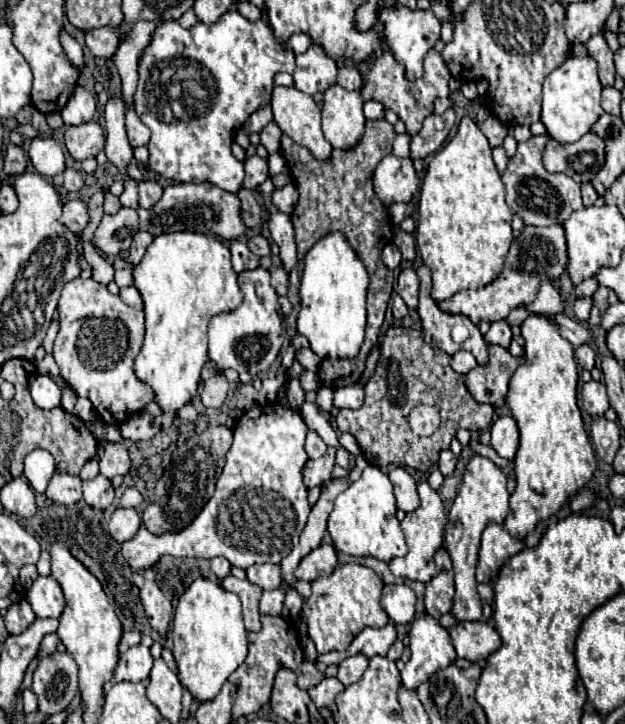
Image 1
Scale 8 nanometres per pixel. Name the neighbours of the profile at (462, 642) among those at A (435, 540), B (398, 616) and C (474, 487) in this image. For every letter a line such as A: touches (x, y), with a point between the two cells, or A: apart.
A: apart
B: apart
C: touches (469, 620)

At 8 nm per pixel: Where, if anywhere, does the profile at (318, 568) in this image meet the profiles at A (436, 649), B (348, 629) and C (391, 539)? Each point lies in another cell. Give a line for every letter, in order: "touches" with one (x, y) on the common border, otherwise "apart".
A: apart
B: touches (326, 575)
C: touches (335, 548)

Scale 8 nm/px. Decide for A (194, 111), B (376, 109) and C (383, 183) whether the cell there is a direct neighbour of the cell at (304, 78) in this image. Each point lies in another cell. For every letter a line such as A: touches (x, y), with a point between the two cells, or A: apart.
A: touches (294, 64)
B: apart
C: apart

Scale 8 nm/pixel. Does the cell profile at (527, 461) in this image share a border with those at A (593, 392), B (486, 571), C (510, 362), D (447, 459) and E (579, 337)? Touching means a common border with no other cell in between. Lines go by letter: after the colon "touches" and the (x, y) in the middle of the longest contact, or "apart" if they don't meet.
A: touches (578, 398)
B: touches (510, 533)
C: touches (508, 382)
D: apart
E: touches (561, 334)

